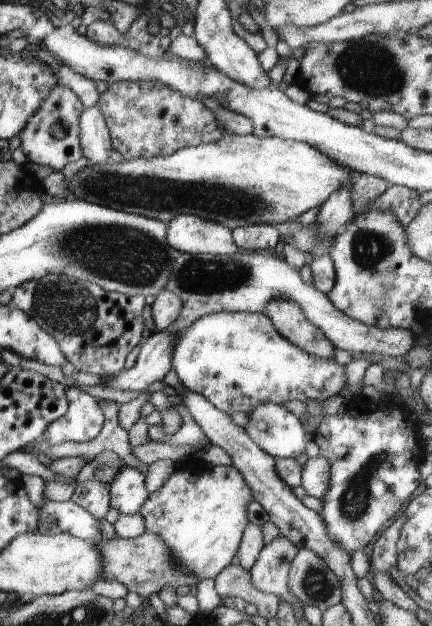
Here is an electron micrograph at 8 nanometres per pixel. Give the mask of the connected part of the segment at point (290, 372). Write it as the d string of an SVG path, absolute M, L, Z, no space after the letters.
M220 312L199 317L176 337L176 345L172 351L172 367L184 387L201 394L217 410L228 415L233 412L248 414L262 402L284 405L287 401L300 400L304 403L319 401L323 404L328 402L331 396L341 395L348 383L343 365L335 359L317 358L291 344L277 332L271 319L260 312Z

